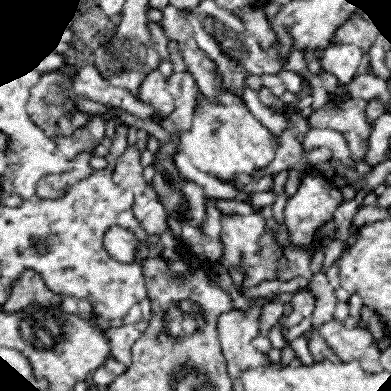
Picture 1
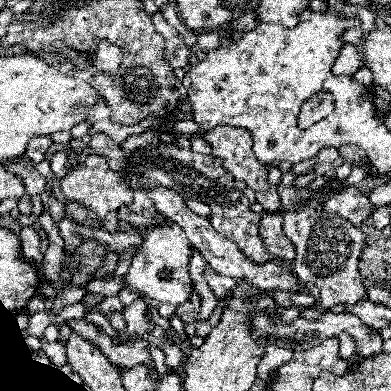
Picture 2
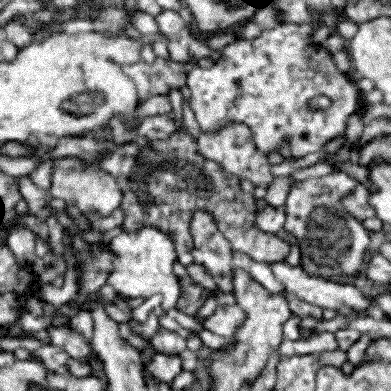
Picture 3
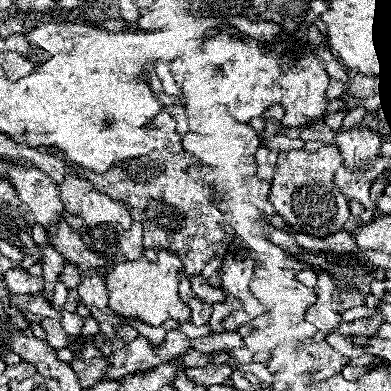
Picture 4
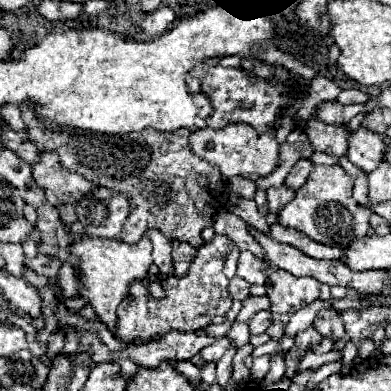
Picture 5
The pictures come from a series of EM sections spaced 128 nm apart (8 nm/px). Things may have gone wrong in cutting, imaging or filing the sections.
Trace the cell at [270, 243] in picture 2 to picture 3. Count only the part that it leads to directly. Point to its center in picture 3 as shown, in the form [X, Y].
[271, 220]

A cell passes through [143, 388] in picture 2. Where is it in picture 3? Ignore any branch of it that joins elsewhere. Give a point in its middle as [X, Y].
[165, 368]

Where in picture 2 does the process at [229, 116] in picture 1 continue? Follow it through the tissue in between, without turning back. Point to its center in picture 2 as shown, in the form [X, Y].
[160, 266]

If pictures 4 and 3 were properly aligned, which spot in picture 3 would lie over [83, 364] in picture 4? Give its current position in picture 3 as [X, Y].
[67, 345]

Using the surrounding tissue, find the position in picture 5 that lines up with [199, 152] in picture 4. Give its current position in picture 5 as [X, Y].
[208, 155]

